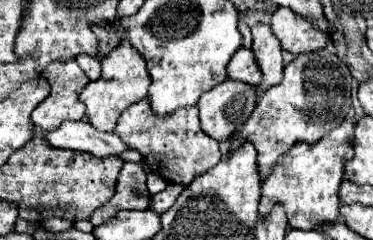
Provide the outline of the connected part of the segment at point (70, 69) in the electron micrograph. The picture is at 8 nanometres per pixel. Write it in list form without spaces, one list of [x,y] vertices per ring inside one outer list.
[[[52,61],[48,67],[46,67],[46,73],[44,73],[46,79],[50,79],[50,85],[52,85],[52,91],[50,95],[32,111],[32,121],[36,127],[40,127],[42,131],[54,131],[56,127],[60,127],[62,121],[80,121],[84,117],[84,103],[78,99],[80,91],[88,85],[88,77],[86,73],[78,67],[76,61]]]

